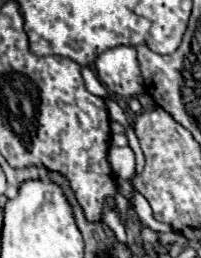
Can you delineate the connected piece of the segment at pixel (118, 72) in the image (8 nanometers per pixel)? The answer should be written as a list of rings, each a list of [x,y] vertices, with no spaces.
[[[118,46],[102,52],[96,60],[96,74],[108,90],[120,96],[144,92],[136,50],[132,46]]]

